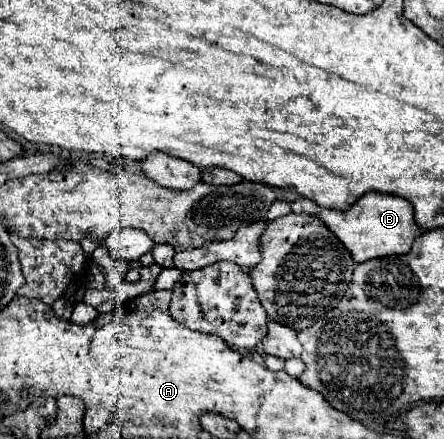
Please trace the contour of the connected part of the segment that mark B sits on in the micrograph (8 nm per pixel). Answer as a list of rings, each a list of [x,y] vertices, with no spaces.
[[[376,191],[366,193],[346,213],[334,209],[322,209],[314,205],[310,199],[298,197],[292,203],[292,211],[320,217],[332,229],[332,233],[344,243],[344,247],[352,253],[352,259],[356,263],[364,263],[376,257],[404,255],[410,251],[414,239],[422,233],[422,229],[418,229],[418,225],[414,223],[414,207],[410,205],[410,201],[388,193],[376,193]]]

